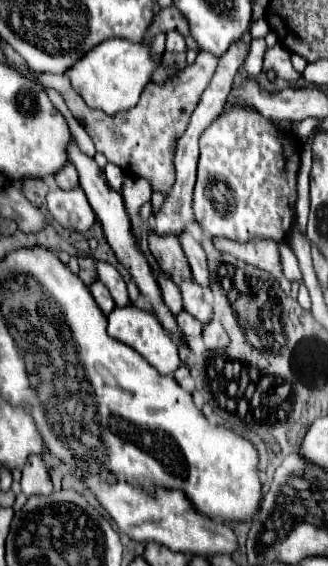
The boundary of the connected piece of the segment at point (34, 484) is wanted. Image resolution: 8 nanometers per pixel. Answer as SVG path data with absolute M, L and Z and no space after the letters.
M31 455L25 469L23 469L23 479L21 479L21 489L27 497L31 495L49 495L53 491L53 485L49 481L45 463L41 457Z

